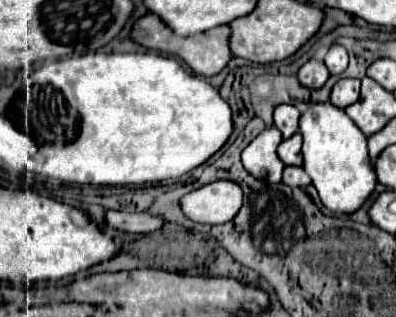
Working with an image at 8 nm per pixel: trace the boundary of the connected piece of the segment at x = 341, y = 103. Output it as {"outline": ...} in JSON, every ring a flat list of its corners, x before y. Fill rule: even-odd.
{"outline":[[343,78,335,84,333,92,331,92,331,104,345,110,347,106,351,106,353,102,357,102,359,98,359,80,353,78]]}

